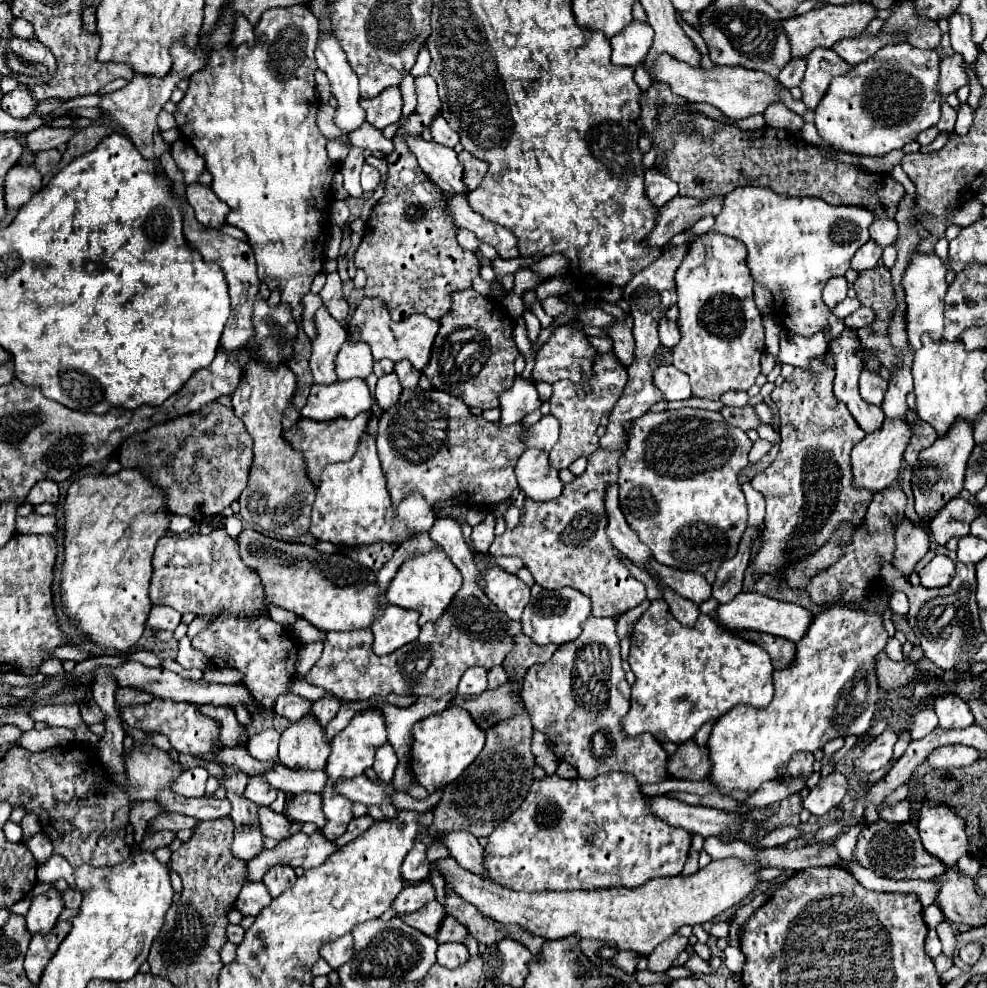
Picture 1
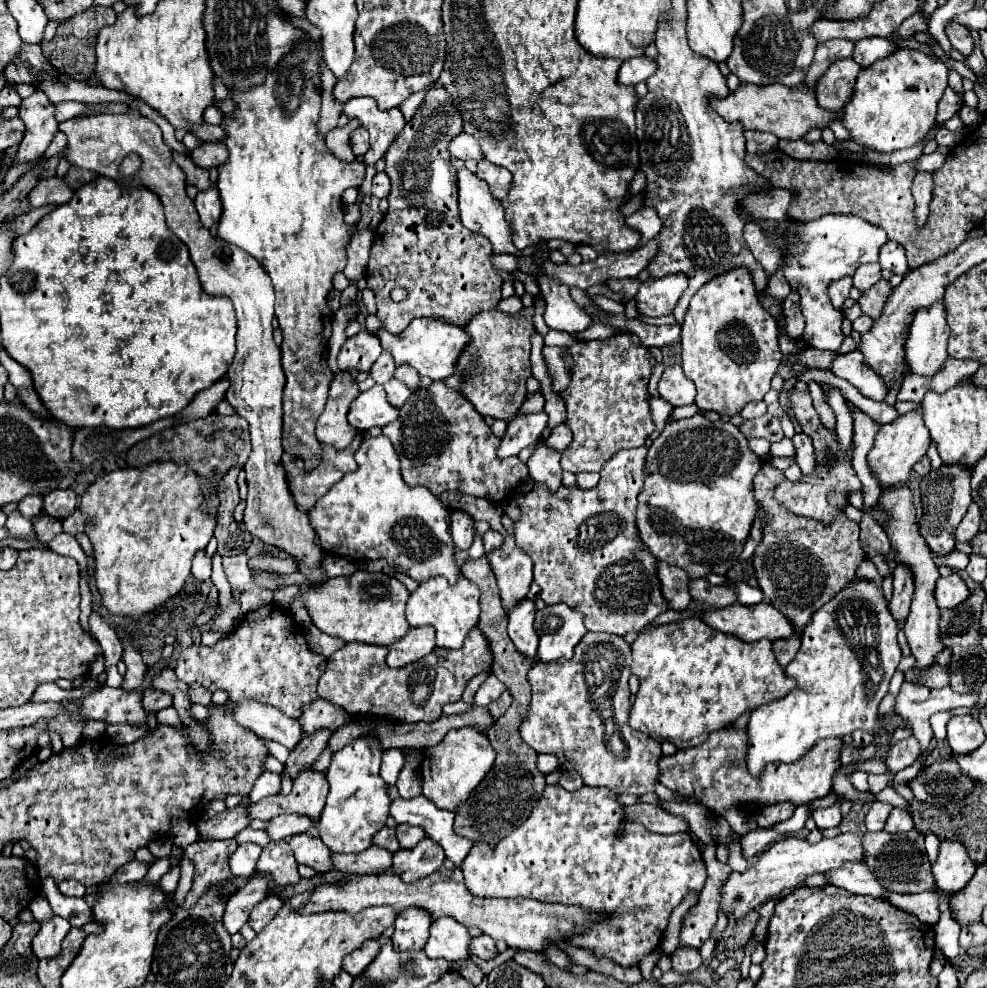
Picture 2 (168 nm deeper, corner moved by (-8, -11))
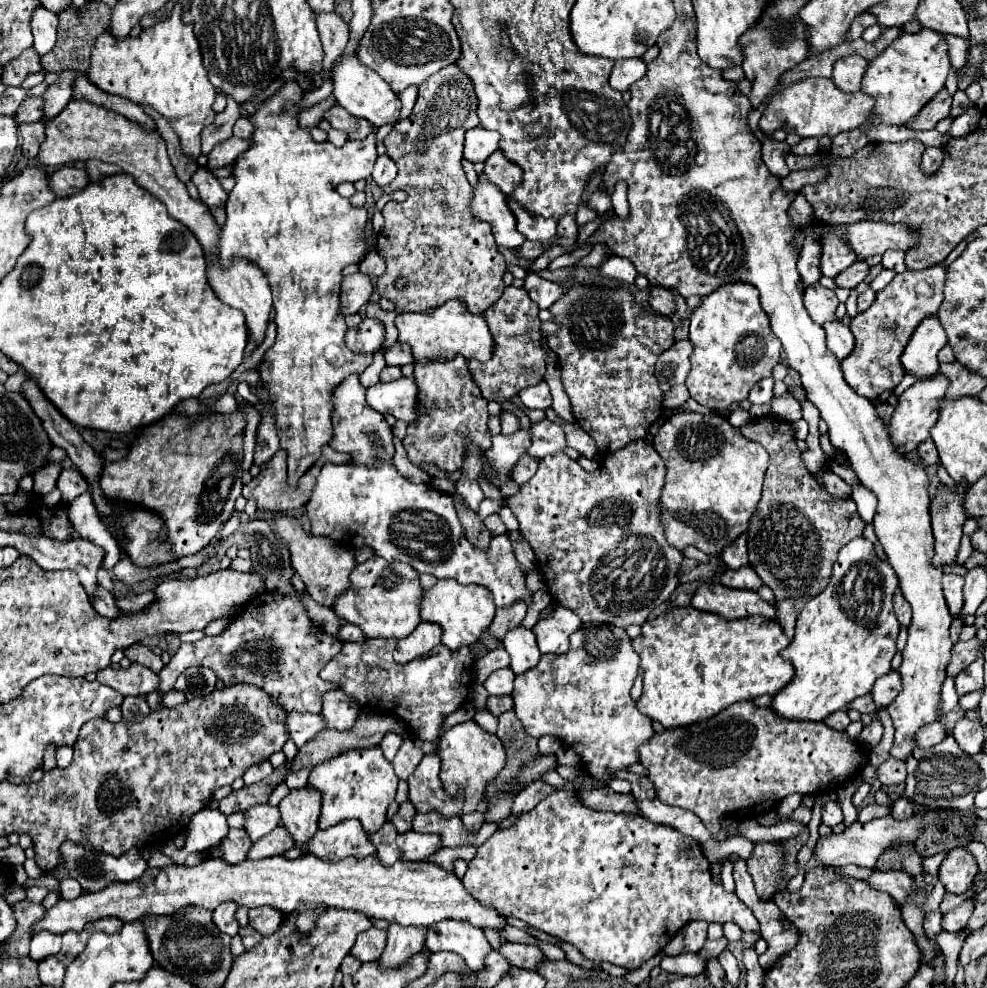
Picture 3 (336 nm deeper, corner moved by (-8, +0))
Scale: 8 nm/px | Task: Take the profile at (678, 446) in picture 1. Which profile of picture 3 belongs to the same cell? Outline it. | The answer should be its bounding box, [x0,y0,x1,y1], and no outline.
[652,412,768,556]

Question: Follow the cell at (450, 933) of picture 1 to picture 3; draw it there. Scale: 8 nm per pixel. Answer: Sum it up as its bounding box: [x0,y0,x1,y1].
[498,942,544,970]

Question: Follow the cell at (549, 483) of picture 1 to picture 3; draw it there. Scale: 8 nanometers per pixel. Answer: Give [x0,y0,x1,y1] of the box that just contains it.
[528,420,566,460]

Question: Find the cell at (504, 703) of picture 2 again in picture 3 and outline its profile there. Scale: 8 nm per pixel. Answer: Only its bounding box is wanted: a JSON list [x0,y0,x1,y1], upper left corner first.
[488,696,512,716]

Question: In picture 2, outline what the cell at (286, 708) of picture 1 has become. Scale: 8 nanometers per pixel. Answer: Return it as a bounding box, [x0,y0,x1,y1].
[300,699,350,733]

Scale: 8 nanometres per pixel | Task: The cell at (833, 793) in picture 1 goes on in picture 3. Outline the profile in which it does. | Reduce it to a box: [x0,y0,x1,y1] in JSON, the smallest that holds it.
[822,800,842,826]

